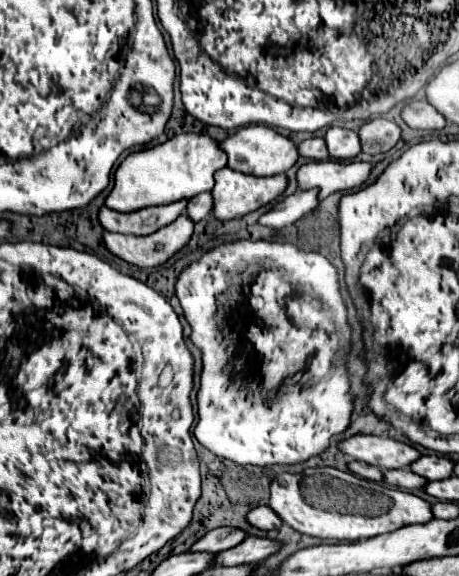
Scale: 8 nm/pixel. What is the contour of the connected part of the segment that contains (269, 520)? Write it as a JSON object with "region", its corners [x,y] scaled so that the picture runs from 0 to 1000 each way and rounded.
{"region":[[[569,877],[542,887],[538,905],[564,918],[590,922],[590,918],[608,918],[617,911],[617,901],[608,901],[608,894],[599,894],[599,887],[590,887],[586,877]]]}

